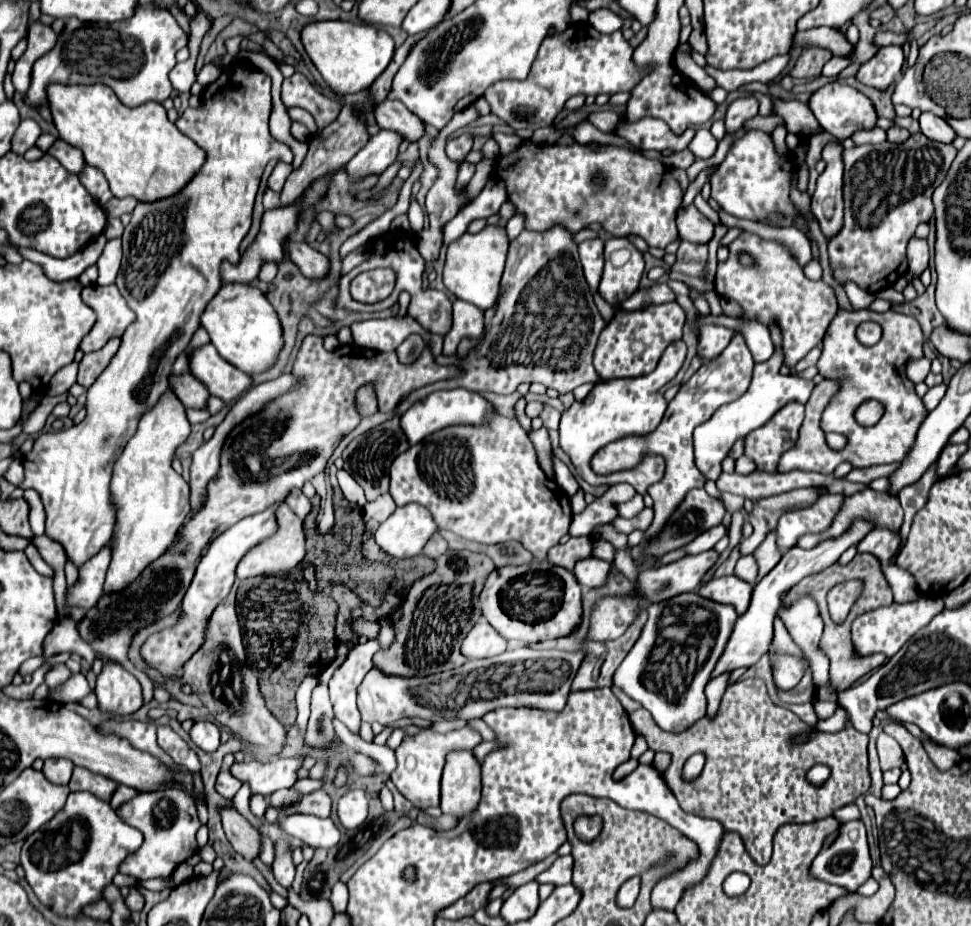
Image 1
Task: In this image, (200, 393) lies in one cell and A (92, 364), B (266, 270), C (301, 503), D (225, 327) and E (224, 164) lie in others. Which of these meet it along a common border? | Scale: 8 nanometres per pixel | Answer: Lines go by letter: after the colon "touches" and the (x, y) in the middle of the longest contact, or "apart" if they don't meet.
A: apart
B: apart
C: apart
D: apart
E: touches (167, 381)

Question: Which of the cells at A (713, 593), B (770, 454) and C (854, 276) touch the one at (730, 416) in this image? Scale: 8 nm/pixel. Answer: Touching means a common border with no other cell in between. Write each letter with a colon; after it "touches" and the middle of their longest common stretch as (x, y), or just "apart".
A: apart
B: touches (774, 415)
C: apart

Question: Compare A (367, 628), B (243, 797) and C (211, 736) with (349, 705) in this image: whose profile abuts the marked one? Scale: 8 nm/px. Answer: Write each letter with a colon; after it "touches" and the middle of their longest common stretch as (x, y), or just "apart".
A: touches (378, 633)
B: apart
C: apart

